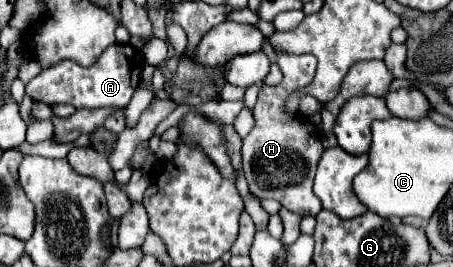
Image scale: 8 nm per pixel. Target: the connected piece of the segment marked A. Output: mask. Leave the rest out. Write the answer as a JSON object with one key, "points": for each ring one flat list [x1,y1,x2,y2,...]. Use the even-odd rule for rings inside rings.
{"points":[[112,44,102,52,102,56,96,60,96,64,84,68,76,64,74,60,64,60,64,64,54,64,52,68,42,70,34,80,26,84,26,94,32,96,32,100,46,102,46,104,60,104,68,102,76,108,124,108,134,90,138,88,142,74,142,58,138,50,134,50,130,44]]}

